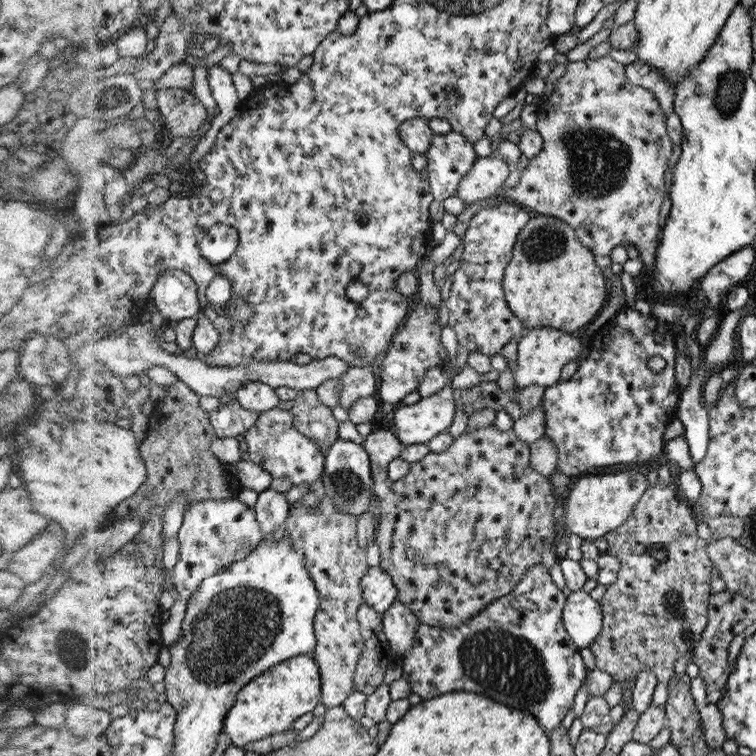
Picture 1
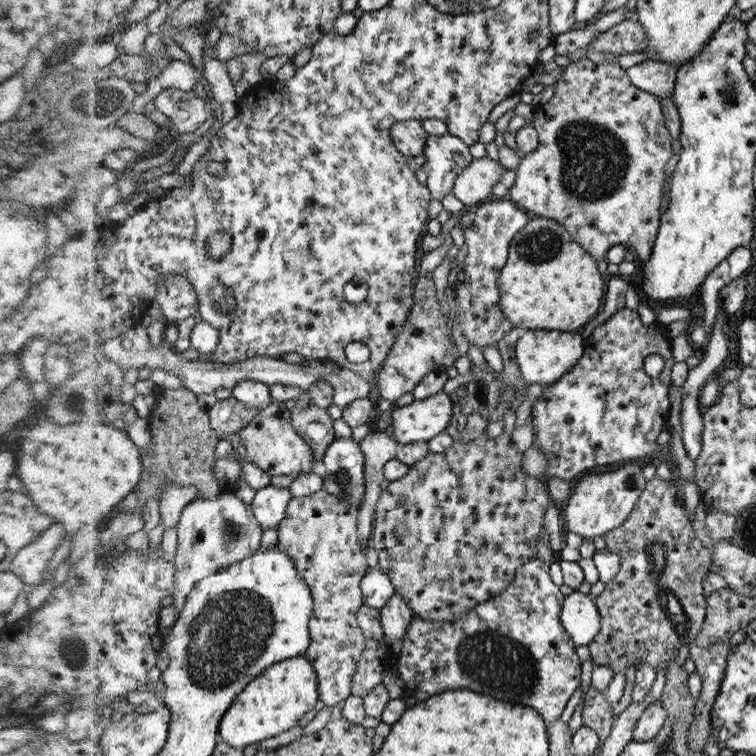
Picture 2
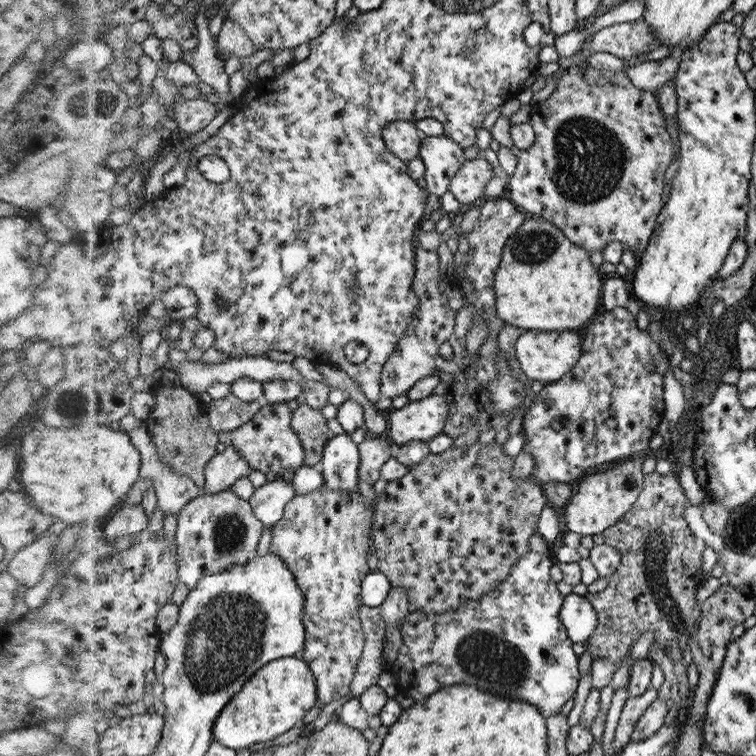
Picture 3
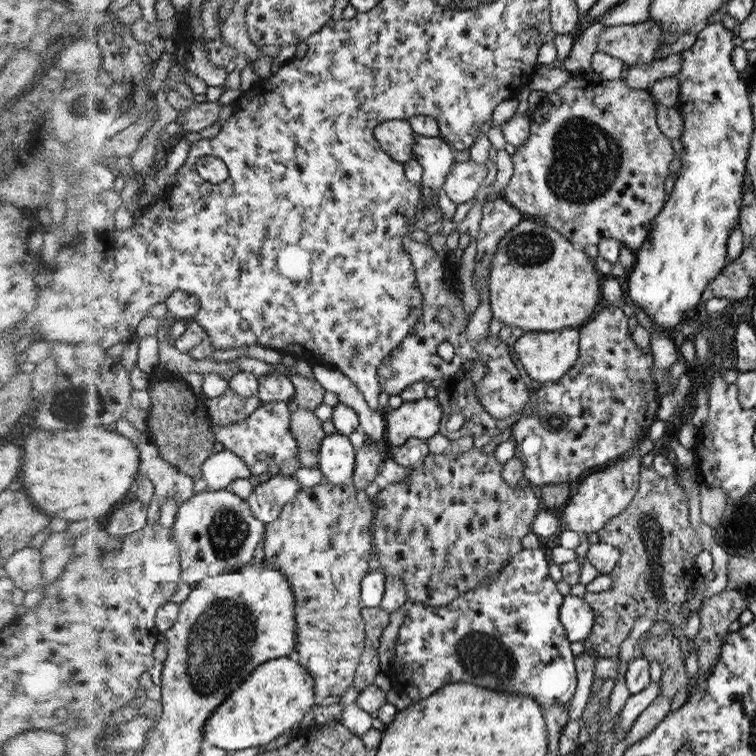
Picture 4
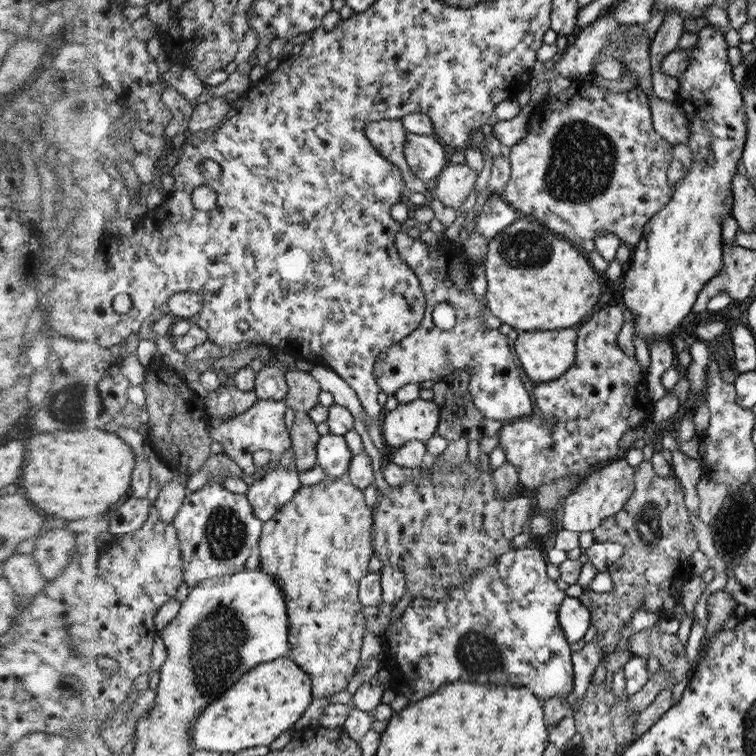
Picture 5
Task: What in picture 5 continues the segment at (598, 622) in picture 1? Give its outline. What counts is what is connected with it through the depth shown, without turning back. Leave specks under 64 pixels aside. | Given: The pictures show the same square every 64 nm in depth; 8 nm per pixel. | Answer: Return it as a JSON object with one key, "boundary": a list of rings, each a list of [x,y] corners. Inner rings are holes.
{"boundary":[[[566,597],[560,608],[560,623],[568,644],[582,640],[590,628],[590,609],[578,597]]]}

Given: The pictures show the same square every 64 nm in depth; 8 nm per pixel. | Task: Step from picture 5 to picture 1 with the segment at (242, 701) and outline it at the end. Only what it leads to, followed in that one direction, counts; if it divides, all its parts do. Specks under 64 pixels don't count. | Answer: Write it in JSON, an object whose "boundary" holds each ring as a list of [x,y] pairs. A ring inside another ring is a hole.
{"boundary":[[[312,654],[296,656],[270,668],[242,689],[237,703],[229,712],[225,732],[234,745],[243,747],[266,736],[291,730],[302,716],[314,712],[320,702],[323,702],[321,665]]]}

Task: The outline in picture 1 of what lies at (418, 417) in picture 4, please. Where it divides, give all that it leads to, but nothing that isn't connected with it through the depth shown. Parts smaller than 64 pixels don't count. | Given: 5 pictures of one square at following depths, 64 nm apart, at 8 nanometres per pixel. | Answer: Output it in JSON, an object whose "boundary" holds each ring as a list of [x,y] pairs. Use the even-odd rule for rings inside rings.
{"boundary":[[[450,359],[443,361],[441,368],[447,372],[446,386],[432,396],[421,397],[421,399],[411,405],[399,405],[394,412],[394,432],[398,440],[404,446],[412,444],[428,444],[429,440],[436,438],[442,432],[447,431],[452,424],[456,414],[456,403],[453,396],[453,370]]]}

